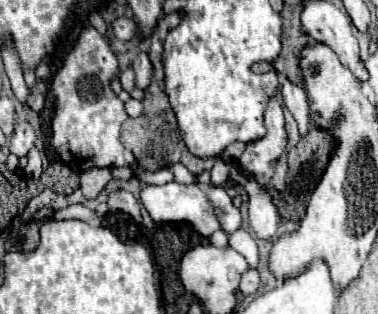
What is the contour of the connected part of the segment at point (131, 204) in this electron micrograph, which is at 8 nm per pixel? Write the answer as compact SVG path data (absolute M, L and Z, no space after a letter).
M126 190L114 192L114 194L110 196L110 200L108 200L108 206L120 212L130 214L136 222L142 222L142 218L140 218L140 206L138 206L136 198L134 198L130 192L126 192Z

